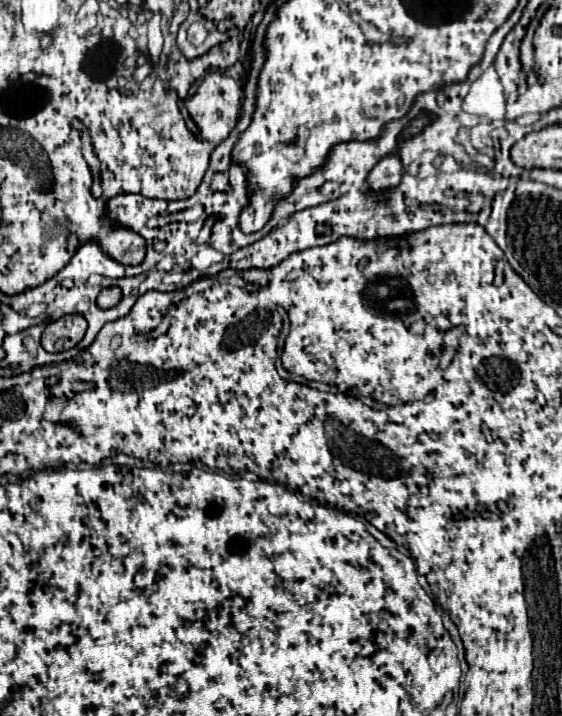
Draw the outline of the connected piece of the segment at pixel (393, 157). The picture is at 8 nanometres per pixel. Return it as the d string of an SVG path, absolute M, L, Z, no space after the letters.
M387 154L369 172L367 186L371 190L393 188L393 186L397 186L401 182L401 176L403 176L403 164L401 164L399 156L397 154Z

